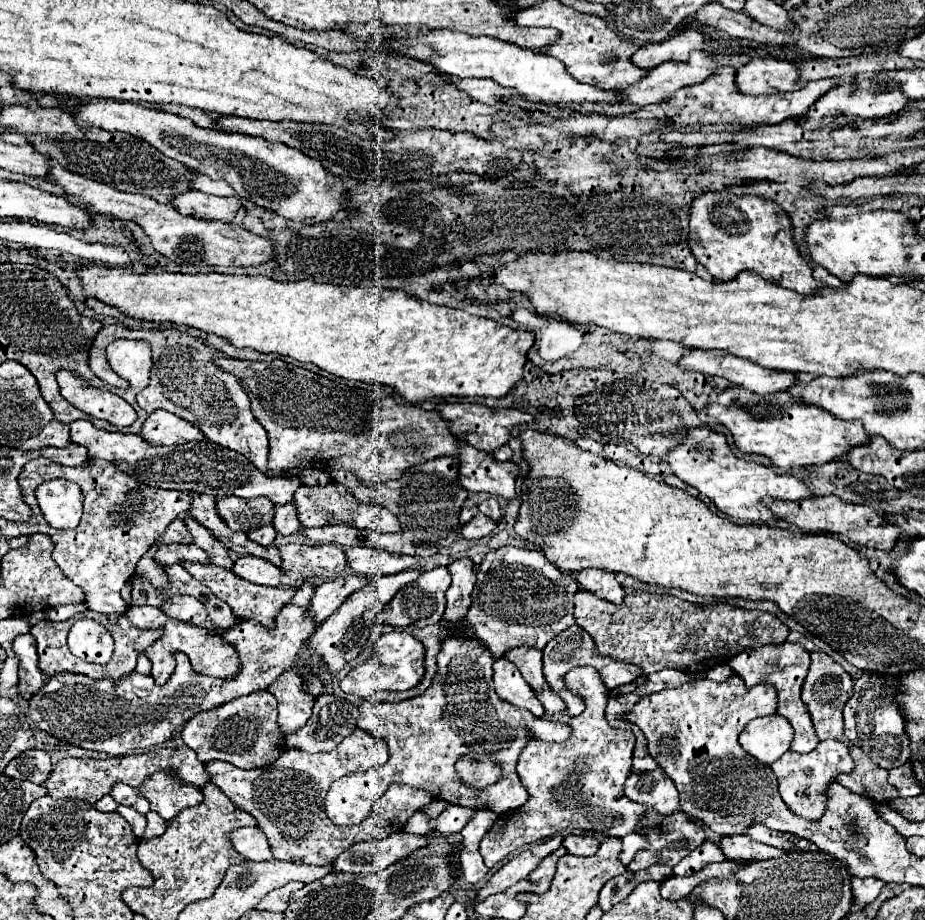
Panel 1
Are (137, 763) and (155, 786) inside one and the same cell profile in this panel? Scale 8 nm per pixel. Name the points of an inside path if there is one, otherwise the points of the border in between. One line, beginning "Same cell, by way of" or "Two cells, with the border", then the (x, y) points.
Two cells, with the border (139, 787), (153, 774), (164, 772), (176, 776), (185, 784), (201, 789)

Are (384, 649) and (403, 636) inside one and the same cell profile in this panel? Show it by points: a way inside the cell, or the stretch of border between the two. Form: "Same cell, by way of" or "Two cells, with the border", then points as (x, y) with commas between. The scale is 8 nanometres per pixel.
Same cell, by way of (397, 655), (407, 645)

